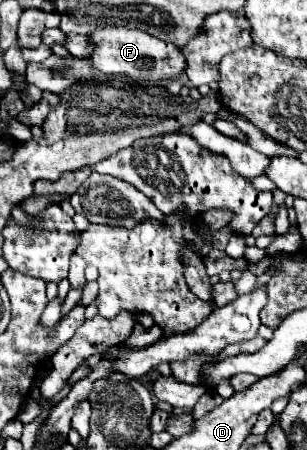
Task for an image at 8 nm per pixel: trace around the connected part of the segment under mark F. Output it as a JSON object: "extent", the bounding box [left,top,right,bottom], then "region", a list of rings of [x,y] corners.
{"extent":[89,28,185,82],"region":[[[97,28],[89,38],[97,44],[91,60],[93,66],[103,74],[125,74],[133,80],[141,82],[161,82],[179,78],[185,72],[185,56],[181,50],[171,44],[163,42],[155,36],[149,36],[139,30],[123,30],[123,28]]]}

